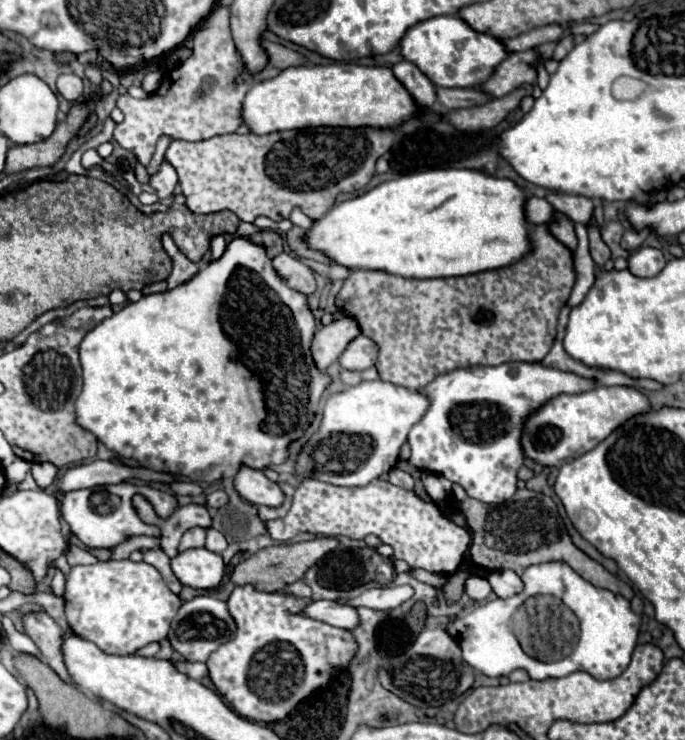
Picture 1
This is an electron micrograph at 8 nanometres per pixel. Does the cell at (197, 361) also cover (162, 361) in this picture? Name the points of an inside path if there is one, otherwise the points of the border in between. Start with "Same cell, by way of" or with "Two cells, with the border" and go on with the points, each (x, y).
Same cell, by way of (177, 356)

